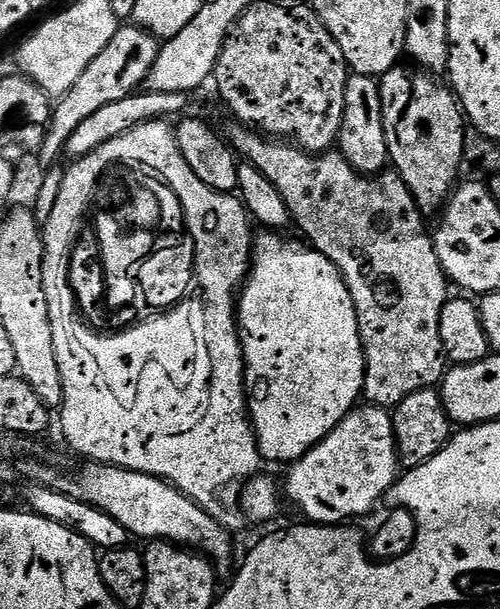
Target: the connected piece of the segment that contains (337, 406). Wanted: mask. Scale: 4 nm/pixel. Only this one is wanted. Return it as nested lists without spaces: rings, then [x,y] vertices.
[[[259,234],[257,236],[252,252],[252,266],[241,284],[240,294],[236,299],[236,327],[240,332],[242,358],[245,360],[250,425],[254,428],[255,439],[258,440],[258,452],[262,454],[263,460],[267,464],[283,463],[283,465],[289,465],[308,454],[324,437],[328,437],[328,433],[332,433],[332,429],[336,429],[336,425],[340,425],[342,418],[349,411],[354,410],[356,404],[363,398],[362,386],[366,376],[366,358],[362,352],[356,305],[348,293],[348,285],[344,285],[342,275],[336,269],[336,265],[332,265],[332,261],[328,261],[328,257],[324,257],[305,242],[289,243],[288,240],[278,236],[281,234],[264,234],[268,235]]]

